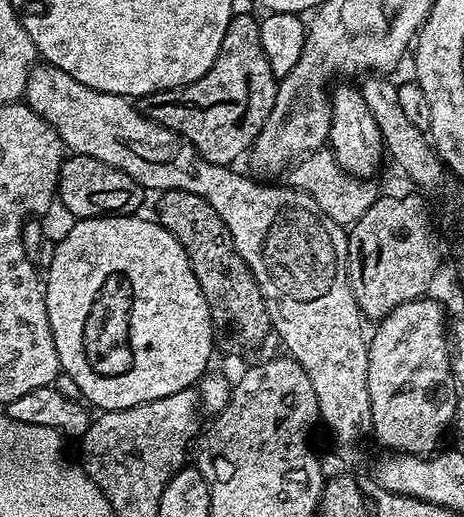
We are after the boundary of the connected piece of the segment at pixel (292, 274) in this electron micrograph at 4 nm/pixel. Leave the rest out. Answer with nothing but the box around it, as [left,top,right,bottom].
[25,61,373,463]

